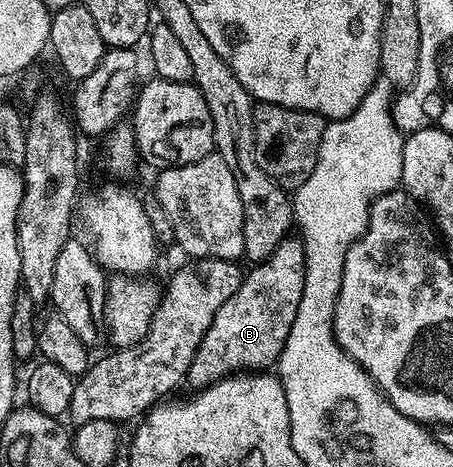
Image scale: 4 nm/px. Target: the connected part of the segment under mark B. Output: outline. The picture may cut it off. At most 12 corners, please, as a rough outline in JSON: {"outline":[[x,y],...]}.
{"outline":[[288,236],[221,304],[185,382],[278,363],[305,288]]}

